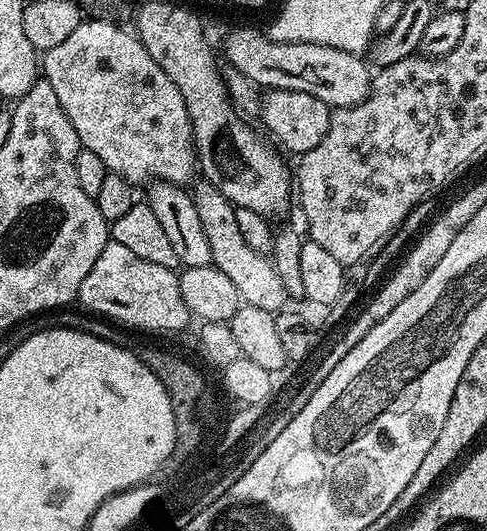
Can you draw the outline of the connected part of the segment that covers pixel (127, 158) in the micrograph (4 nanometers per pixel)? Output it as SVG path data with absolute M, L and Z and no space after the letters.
M113 19L93 20L97 21L82 20L81 25L75 27L75 31L71 31L71 35L67 35L67 39L63 39L63 43L59 43L59 47L51 47L44 50L43 77L44 80L51 83L55 96L59 99L59 107L63 107L63 111L67 111L67 119L71 119L71 127L75 127L77 138L81 140L82 146L95 151L95 155L99 155L99 159L103 159L108 172L119 174L120 177L127 179L129 184L134 187L140 187L141 184L144 186L150 179L169 181L173 185L182 187L188 186L194 180L193 171L195 173L195 170L198 168L198 161L197 152L194 149L191 119L188 117L187 105L184 103L184 97L180 94L179 87L167 77L163 68L155 63L151 55L147 53L147 48L129 29L128 31L120 29L115 22L109 21Z

